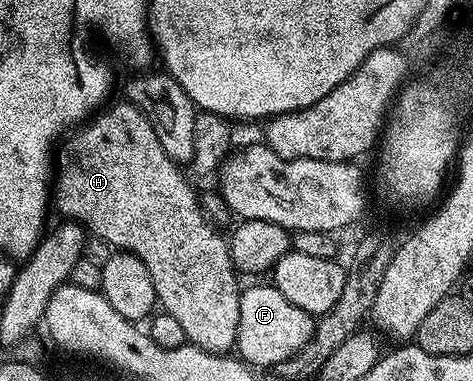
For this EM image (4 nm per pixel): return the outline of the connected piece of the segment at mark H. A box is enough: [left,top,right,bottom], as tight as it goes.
[53,100,241,354]

